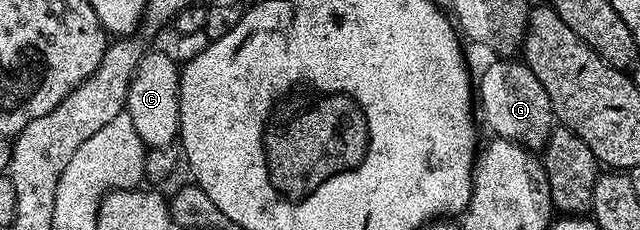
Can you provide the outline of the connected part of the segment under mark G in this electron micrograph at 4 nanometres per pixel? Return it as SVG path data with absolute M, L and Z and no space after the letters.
M491 60L483 70L483 75L477 78L477 106L483 109L483 118L487 121L487 126L500 138L508 138L510 142L515 142L518 146L526 146L532 152L542 151L551 139L551 131L556 129L557 119L549 92L541 88L541 80L533 76L533 72L528 68L527 63L522 60Z

